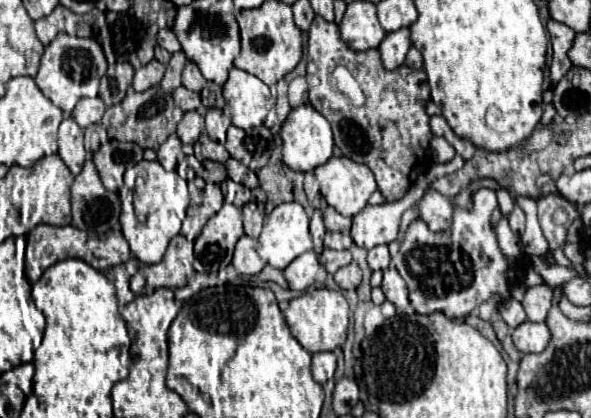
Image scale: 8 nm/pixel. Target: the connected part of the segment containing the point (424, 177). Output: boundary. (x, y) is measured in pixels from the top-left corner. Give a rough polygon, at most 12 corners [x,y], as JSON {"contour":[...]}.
{"contour":[[464,159],[435,164],[407,195],[367,205],[353,217],[355,245],[373,249],[397,239],[405,209],[436,179],[461,169]]}

